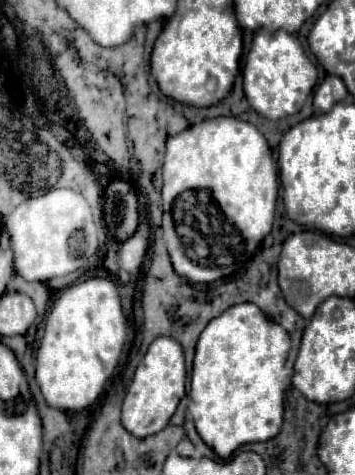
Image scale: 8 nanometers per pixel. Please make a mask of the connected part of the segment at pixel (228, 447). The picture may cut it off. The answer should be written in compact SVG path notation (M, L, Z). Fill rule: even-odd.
M235 304L219 318L211 320L201 332L191 372L189 412L203 442L217 452L217 456L231 456L241 444L265 442L279 434L283 424L284 392L291 384L294 364L288 365L291 342L289 334L275 322L271 322L255 304Z

